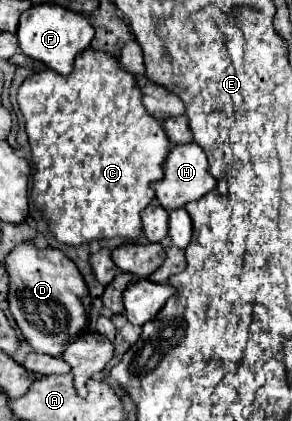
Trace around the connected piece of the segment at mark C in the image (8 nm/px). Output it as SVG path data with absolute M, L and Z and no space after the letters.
M88 47L76 57L68 77L60 77L60 73L52 73L52 69L32 73L18 89L18 105L26 119L36 169L32 201L46 213L56 239L68 245L82 245L106 237L136 241L142 233L140 213L154 199L150 183L164 175L164 157L168 157L172 143L160 121L144 111L140 85L134 75L120 67L114 53Z

